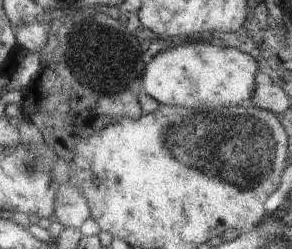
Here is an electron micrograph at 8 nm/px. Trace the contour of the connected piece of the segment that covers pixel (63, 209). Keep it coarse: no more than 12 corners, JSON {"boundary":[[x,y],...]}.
{"boundary":[[60,185],[53,214],[65,227],[80,229],[90,217],[85,196]]}

